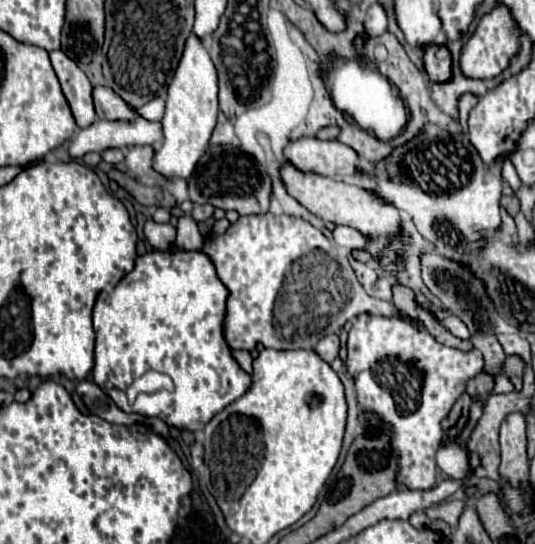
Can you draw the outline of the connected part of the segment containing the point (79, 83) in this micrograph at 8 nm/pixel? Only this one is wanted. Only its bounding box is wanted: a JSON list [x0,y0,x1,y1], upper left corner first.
[51,51,96,127]

